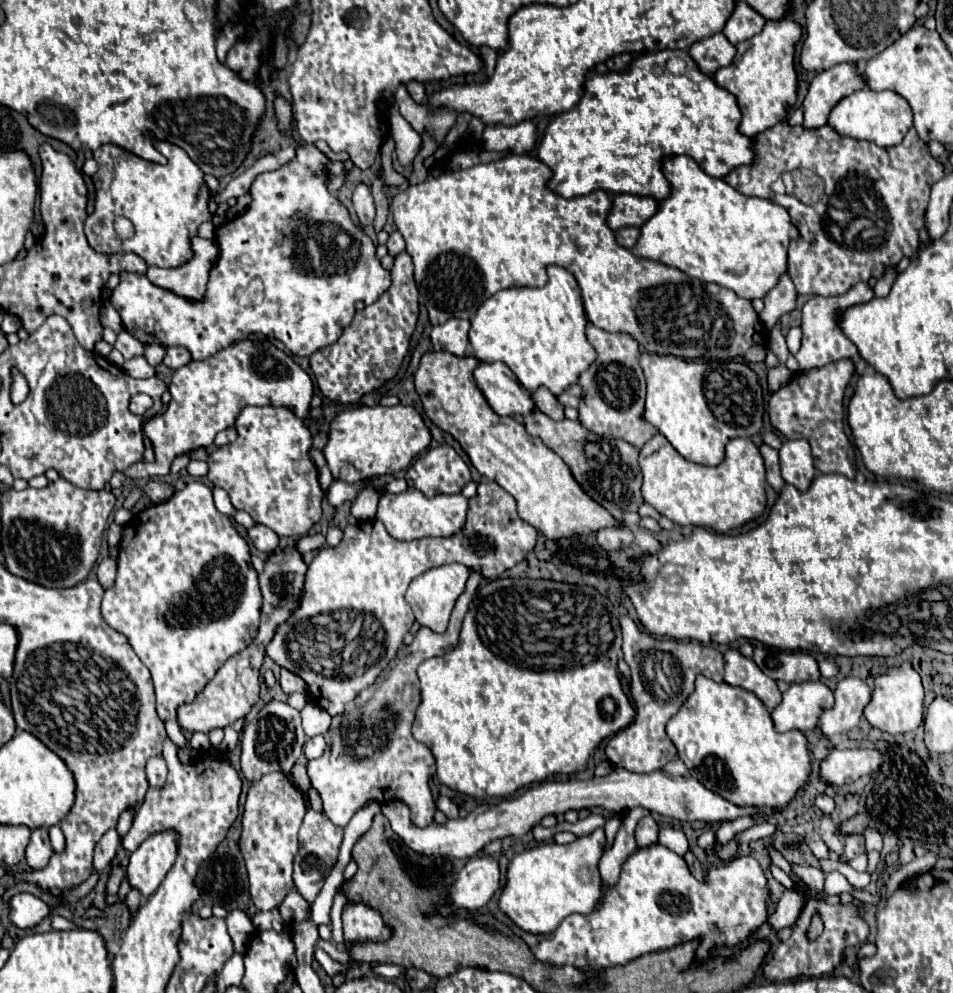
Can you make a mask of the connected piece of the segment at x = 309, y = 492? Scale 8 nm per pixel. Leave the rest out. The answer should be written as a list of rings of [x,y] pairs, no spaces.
[[[246,406],[234,430],[236,440],[208,456],[208,480],[226,490],[232,506],[248,512],[256,524],[268,526],[280,538],[304,536],[322,518],[324,502],[318,470],[308,454],[310,430],[288,408],[276,406]]]

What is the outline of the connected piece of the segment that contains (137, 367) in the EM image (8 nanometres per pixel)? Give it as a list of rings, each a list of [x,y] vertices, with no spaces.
[[[136,356],[124,362],[124,372],[132,374],[132,378],[150,378],[154,376],[154,366],[148,364],[146,356]]]

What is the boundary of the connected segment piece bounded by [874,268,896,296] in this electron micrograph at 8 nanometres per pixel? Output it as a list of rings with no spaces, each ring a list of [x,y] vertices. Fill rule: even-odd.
[[[892,268],[892,270],[888,270],[888,274],[886,274],[884,278],[880,278],[880,280],[876,282],[876,286],[874,286],[874,294],[876,294],[876,296],[888,296],[894,278],[896,278],[896,270]]]

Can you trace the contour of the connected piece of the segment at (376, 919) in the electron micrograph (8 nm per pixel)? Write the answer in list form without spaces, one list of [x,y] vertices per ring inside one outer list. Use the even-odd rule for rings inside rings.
[[[346,902],[342,910],[342,928],[346,948],[358,942],[384,942],[392,936],[392,928],[382,914],[364,902]]]

